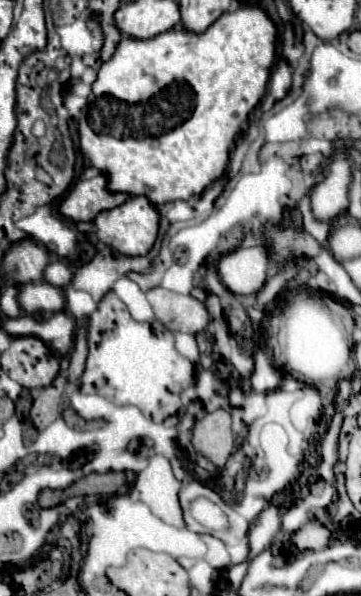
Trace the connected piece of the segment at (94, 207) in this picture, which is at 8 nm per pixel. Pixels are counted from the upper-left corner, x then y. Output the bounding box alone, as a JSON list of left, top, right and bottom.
[59,175,129,221]

